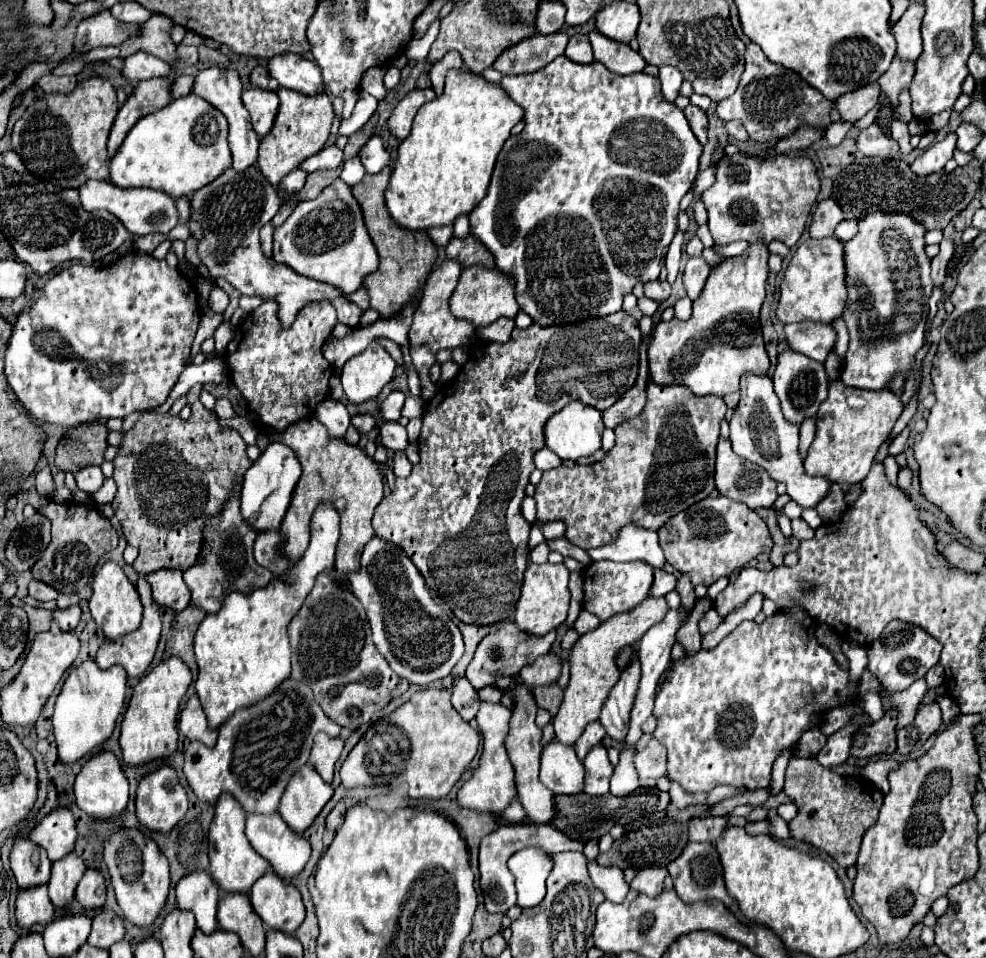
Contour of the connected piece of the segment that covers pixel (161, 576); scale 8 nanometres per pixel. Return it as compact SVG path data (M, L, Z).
M159 569L153 575L147 575L145 579L153 587L153 601L157 605L169 607L169 609L173 609L177 613L189 607L191 593L185 587L181 571Z

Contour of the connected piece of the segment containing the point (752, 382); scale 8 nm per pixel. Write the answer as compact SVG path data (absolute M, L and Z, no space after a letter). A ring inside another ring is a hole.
M745 373L741 377L741 399L735 415L729 421L729 427L733 451L739 457L763 467L775 481L783 481L787 485L787 495L801 507L811 509L827 495L829 481L823 477L813 479L803 469L803 461L797 453L799 427L783 419L771 377L759 377L753 373Z

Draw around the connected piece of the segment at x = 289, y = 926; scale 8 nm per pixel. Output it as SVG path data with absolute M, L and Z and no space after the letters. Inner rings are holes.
M273 871L265 873L251 887L251 905L269 929L281 933L295 933L305 919L305 905L301 893L277 879Z

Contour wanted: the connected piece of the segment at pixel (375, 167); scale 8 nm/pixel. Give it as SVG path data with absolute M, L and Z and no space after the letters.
M375 135L373 139L369 139L363 145L363 149L359 151L359 157L361 157L361 163L367 173L379 173L383 167L391 165L391 161L393 161L389 151L383 147L383 141L379 135Z

